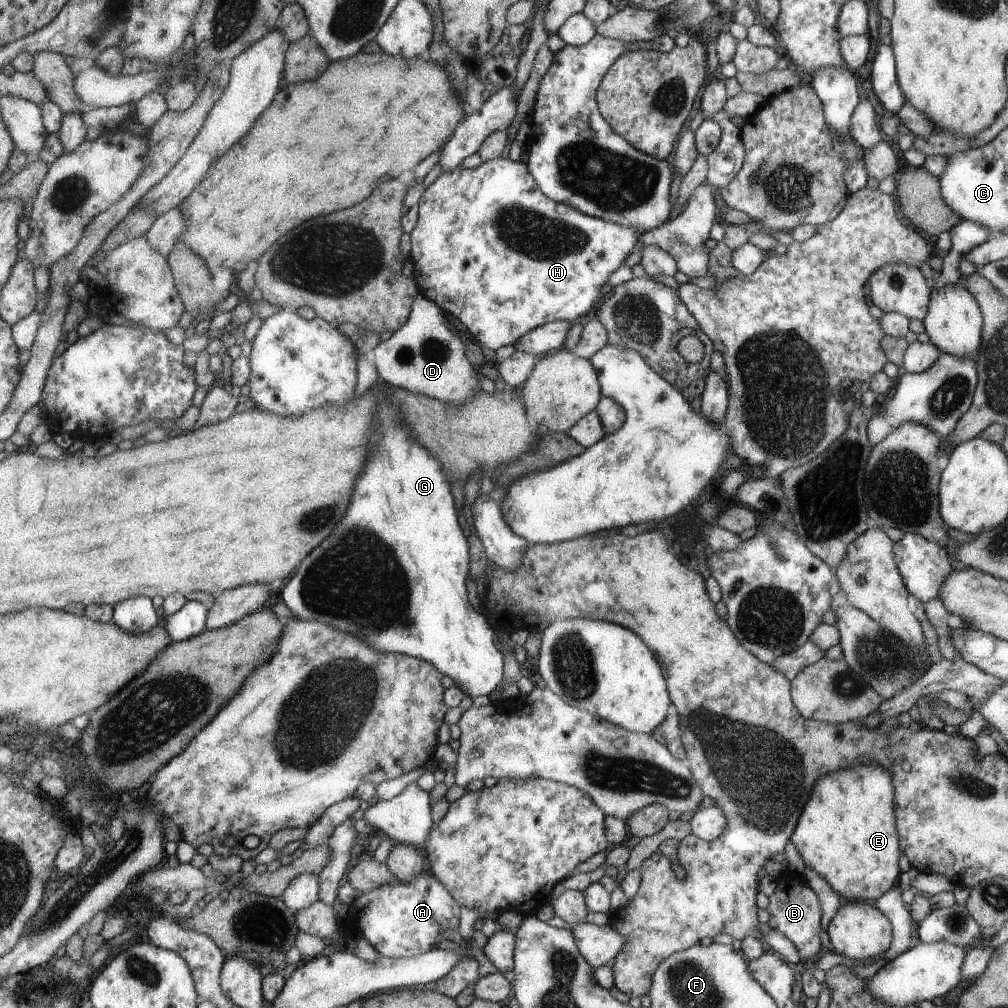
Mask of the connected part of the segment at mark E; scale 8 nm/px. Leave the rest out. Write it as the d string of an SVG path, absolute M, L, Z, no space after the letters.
M876 763L846 767L845 769L824 775L819 780L816 780L816 792L812 792L812 798L808 799L806 806L803 808L803 814L800 815L795 832L791 836L791 841L796 846L796 850L801 854L805 864L826 878L827 883L839 894L843 901L874 902L889 888L895 887L894 882L896 882L896 878L900 874L898 858L900 858L900 847L902 845L899 843L899 829L895 823L896 818L894 818L894 800L892 798L895 796L895 785L892 786L892 782L894 781L892 780L891 772L888 772L887 769Z

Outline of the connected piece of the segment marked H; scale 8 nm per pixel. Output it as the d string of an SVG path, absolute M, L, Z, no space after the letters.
M500 156L482 161L482 164L473 169L463 169L458 166L443 172L427 189L422 189L417 223L410 234L410 260L414 267L413 279L416 280L416 284L419 284L420 294L436 301L436 304L439 304L439 307L443 308L446 313L453 314L456 318L459 318L461 324L464 324L477 337L478 342L496 351L501 346L518 343L520 338L526 335L527 332L544 323L561 320L572 321L574 318L586 314L594 306L594 302L601 298L600 290L608 282L610 274L634 250L634 246L640 240L641 232L634 227L588 216L587 213L581 213L579 209L573 206L557 203L542 191L527 164L522 163L520 160L513 161Z

